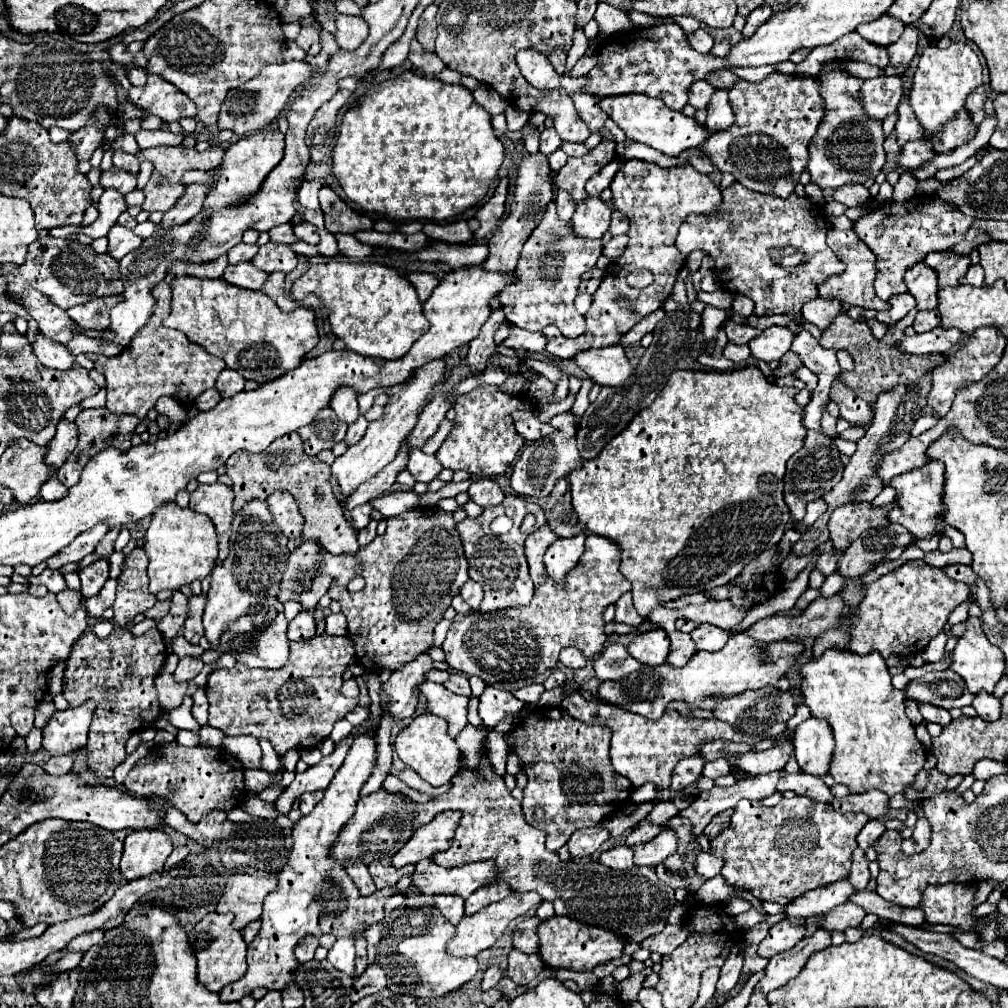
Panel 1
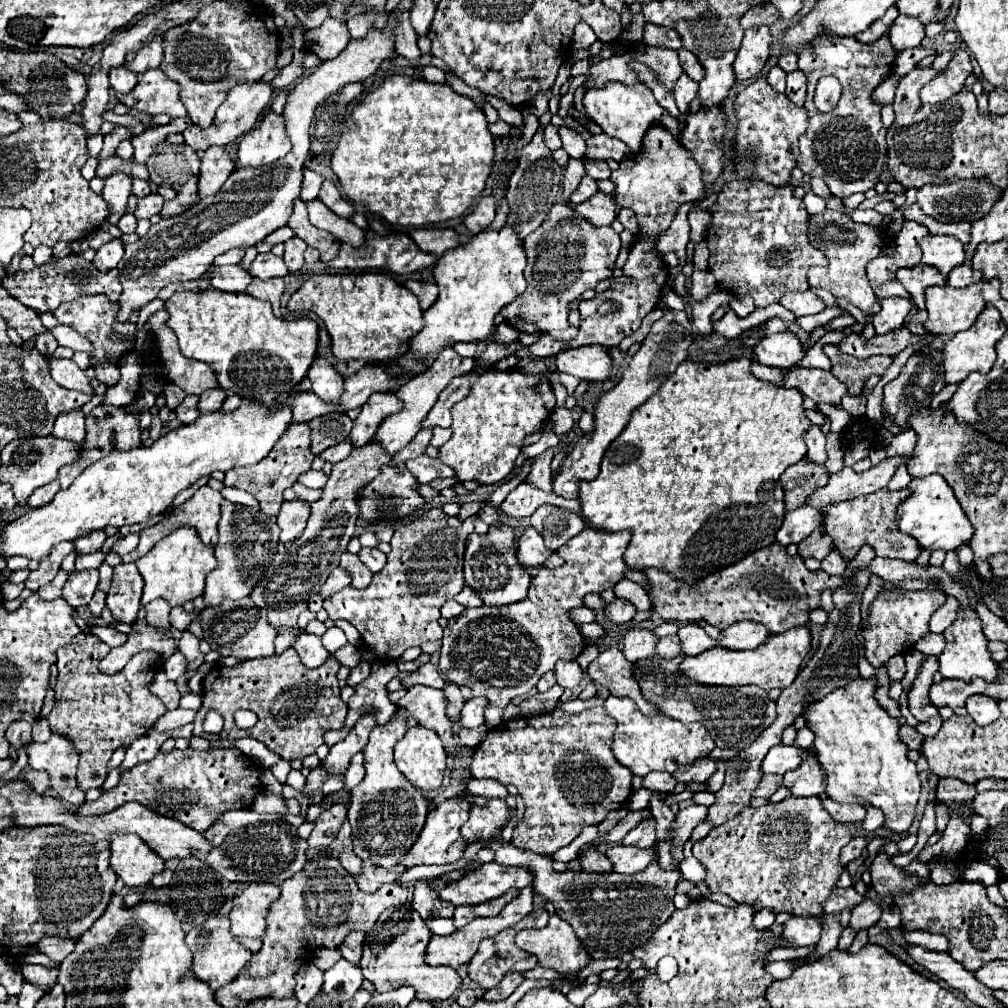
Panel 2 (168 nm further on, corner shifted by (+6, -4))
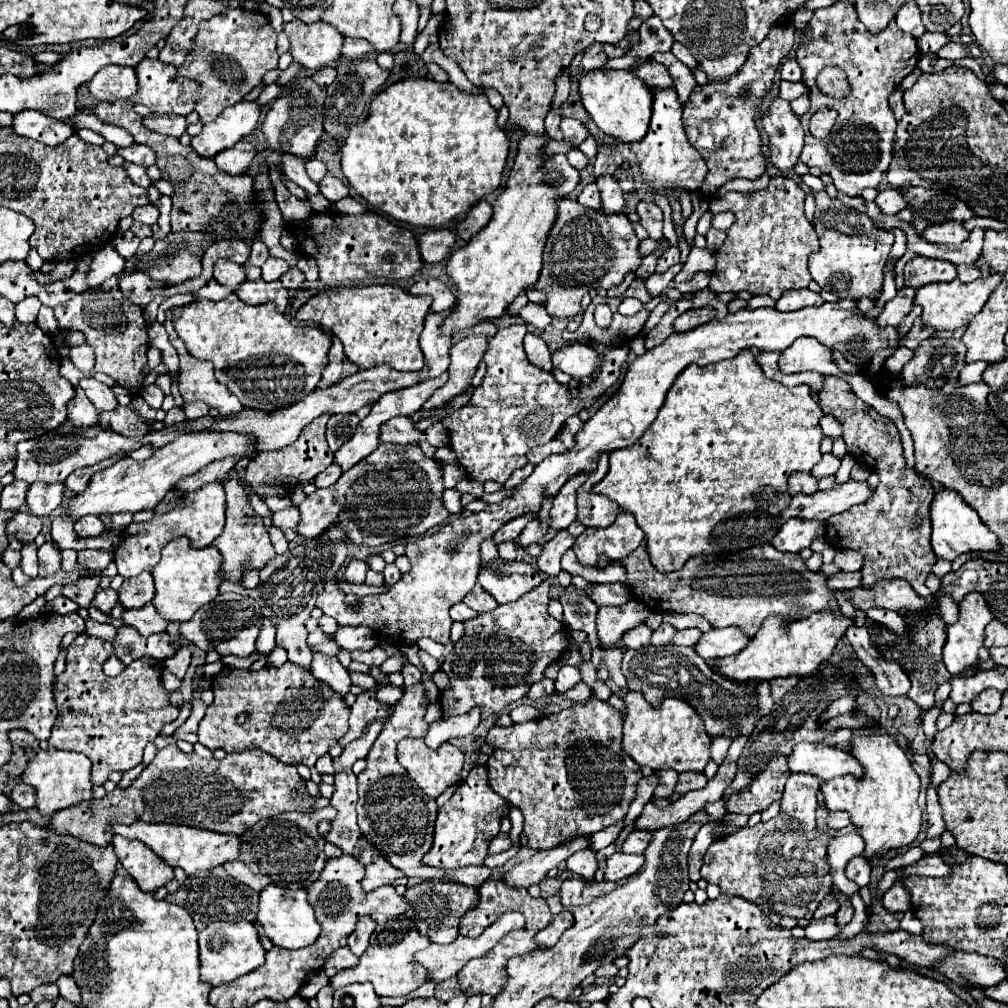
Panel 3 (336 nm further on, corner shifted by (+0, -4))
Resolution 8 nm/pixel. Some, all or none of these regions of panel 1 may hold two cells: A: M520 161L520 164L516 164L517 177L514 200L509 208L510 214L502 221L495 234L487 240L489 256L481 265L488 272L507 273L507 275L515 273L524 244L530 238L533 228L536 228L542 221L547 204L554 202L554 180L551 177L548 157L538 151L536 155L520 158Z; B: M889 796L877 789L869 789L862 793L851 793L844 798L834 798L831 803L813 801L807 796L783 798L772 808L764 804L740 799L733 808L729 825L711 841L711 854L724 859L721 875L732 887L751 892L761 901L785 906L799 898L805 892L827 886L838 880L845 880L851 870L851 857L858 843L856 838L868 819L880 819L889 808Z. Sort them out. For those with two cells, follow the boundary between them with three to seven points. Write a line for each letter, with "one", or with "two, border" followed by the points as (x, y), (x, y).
A: one
B: two, border (831, 803), (838, 811), (861, 811), (869, 818)

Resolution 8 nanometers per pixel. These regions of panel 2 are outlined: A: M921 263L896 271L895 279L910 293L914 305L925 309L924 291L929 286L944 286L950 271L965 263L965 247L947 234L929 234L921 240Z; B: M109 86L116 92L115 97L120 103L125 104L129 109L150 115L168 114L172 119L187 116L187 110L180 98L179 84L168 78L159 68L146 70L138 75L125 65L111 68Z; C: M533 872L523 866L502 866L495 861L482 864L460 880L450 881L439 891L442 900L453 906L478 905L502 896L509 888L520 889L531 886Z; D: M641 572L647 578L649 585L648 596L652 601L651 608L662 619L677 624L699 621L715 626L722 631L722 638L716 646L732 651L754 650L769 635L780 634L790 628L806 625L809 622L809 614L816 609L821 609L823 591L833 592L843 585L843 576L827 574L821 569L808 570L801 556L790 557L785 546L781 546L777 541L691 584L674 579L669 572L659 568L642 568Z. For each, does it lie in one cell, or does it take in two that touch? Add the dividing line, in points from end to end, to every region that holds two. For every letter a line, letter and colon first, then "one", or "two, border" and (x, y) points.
A: two, border (921, 263), (930, 264), (946, 277)
B: two, border (137, 75), (136, 82), (131, 89), (127, 92), (116, 93)
C: one
D: two, border (721, 630), (737, 621), (751, 620), (760, 623), (769, 634)

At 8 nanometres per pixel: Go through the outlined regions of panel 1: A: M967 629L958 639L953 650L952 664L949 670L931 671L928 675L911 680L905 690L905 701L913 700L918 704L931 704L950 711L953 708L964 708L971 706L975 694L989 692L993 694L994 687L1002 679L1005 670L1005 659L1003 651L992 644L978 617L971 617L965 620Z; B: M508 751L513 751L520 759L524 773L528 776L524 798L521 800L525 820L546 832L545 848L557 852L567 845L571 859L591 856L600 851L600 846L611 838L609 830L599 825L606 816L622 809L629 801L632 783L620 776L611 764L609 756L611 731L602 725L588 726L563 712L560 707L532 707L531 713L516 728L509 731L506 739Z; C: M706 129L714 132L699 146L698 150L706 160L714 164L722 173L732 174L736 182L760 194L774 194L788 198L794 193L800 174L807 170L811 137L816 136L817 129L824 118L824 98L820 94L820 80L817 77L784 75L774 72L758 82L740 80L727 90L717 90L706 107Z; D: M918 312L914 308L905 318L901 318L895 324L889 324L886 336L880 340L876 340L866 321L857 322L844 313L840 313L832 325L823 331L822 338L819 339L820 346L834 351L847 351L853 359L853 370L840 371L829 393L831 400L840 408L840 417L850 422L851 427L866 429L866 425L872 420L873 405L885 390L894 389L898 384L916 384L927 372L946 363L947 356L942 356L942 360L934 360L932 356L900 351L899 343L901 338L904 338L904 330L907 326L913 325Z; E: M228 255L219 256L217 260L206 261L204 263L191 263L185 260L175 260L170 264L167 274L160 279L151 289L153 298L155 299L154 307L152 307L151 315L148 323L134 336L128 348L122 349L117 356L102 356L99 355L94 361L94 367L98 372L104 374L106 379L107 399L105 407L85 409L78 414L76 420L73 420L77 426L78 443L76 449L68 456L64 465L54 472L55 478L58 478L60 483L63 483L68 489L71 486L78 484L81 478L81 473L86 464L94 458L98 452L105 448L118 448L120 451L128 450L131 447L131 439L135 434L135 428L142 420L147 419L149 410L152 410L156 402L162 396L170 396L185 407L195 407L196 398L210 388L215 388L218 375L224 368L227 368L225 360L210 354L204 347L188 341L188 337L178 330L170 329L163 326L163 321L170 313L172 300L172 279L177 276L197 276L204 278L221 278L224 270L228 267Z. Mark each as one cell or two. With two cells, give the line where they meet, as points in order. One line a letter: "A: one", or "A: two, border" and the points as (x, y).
A: two, border (950, 669), (961, 677), (965, 687), (974, 694)
B: two, border (598, 825), (580, 827), (569, 837), (567, 844)
C: two, border (729, 91), (728, 101), (734, 118), (726, 129), (715, 133)
D: two, border (837, 380), (846, 385), (855, 395), (872, 405)
E: two, border (104, 407), (115, 413), (131, 413), (140, 420)

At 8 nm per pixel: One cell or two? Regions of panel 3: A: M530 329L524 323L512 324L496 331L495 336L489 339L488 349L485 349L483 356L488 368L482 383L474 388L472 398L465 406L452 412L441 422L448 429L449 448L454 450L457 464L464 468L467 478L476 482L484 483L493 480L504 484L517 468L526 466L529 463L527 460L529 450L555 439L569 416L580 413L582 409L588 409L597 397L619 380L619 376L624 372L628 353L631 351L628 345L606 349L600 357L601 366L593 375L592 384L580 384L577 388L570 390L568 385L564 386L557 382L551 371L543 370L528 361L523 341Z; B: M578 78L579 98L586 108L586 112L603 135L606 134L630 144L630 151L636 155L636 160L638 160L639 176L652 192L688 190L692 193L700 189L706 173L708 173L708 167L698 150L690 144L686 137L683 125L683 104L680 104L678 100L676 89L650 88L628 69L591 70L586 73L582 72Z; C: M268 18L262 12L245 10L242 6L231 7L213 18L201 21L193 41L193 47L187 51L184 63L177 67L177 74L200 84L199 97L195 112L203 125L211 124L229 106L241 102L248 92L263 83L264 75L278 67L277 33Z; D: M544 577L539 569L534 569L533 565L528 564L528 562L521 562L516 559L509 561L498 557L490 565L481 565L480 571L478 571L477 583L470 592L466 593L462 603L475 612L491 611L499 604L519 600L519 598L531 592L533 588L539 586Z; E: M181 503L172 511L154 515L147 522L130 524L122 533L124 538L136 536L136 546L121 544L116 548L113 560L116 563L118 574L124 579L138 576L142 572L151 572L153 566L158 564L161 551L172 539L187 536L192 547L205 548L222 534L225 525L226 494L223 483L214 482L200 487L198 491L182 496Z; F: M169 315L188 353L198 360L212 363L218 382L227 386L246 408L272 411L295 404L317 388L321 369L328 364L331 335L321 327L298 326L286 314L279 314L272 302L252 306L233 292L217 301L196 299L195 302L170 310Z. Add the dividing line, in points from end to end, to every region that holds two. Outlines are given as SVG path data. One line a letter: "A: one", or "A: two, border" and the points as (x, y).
A: one
B: two, border (651, 88), (653, 102), (647, 130), (642, 139), (630, 144)
C: one
D: two, border (477, 583), (488, 592), (499, 603)
E: one
F: one

